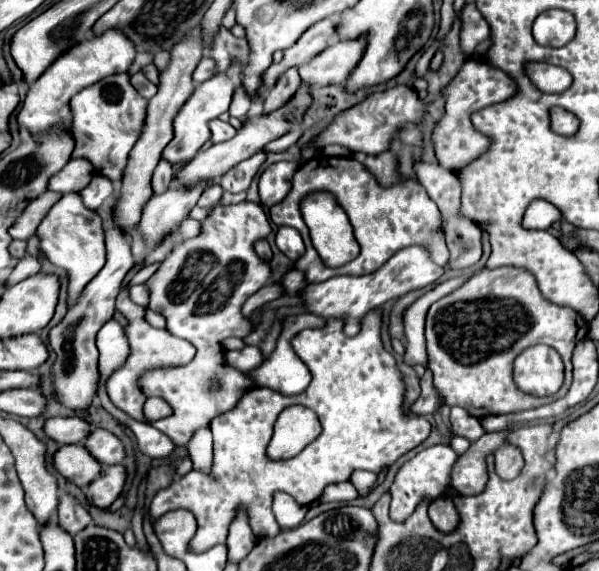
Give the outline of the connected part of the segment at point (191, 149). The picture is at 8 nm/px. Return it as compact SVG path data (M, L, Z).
M233 62L227 72L221 72L215 78L211 78L211 80L207 80L207 82L203 82L203 84L199 84L195 88L195 92L191 94L191 98L185 102L185 106L179 110L179 114L173 120L175 136L165 146L165 150L161 154L163 160L167 160L171 166L175 166L175 164L189 162L191 158L195 158L195 154L199 152L199 148L211 138L207 122L213 120L213 118L219 118L223 112L227 112L227 108L231 104L231 98L233 98L233 90L235 90L235 86L241 84L239 74L241 74L241 64Z

